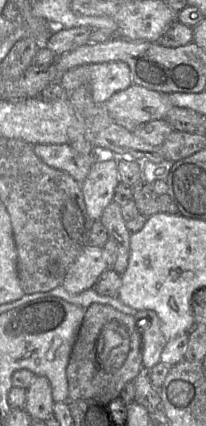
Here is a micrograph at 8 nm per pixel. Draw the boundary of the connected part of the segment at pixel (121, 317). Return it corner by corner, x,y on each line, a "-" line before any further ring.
95,303
89,306
85,311
84,319
66,368
68,402
86,399
106,406
120,396
124,387
136,379
142,368
141,336
134,316
124,314
109,305

